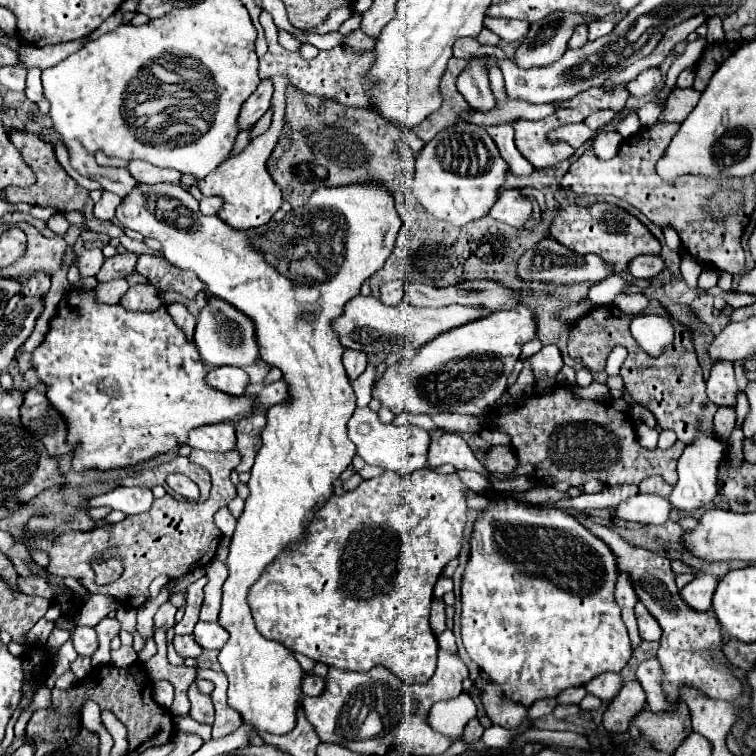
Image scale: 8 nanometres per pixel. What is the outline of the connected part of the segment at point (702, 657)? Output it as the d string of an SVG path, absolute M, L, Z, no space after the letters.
M564 508L564 512L576 518L592 534L596 534L596 538L604 540L604 544L608 544L612 554L616 554L618 572L626 572L632 578L632 586L636 586L636 596L648 608L648 612L658 620L662 628L658 660L664 668L664 690L668 694L668 700L672 704L680 704L678 688L682 684L700 688L706 696L716 700L726 700L726 702L736 700L742 692L742 684L732 676L730 668L726 666L726 656L722 654L720 624L714 618L714 614L696 612L680 598L680 592L674 584L674 572L670 570L670 560L624 540L612 528L592 522L590 516L586 516L584 512L572 508Z

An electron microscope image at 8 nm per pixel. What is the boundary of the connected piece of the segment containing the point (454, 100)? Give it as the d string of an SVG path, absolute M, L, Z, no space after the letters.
M452 58L448 62L448 68L446 68L446 72L442 76L442 84L440 84L442 96L444 96L444 102L442 102L440 110L438 112L432 112L422 124L418 124L414 128L414 132L424 142L430 142L430 138L436 136L440 130L452 126L458 120L458 116L470 108L468 102L464 100L464 96L456 90L456 78L458 78L458 74L466 66L468 66L468 62L466 60L458 60L458 58Z

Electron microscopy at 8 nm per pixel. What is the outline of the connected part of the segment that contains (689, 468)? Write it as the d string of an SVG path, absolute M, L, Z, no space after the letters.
M702 430L698 432L698 436L684 448L684 452L678 460L678 482L668 498L672 502L672 506L696 516L698 508L706 506L708 502L712 502L716 498L716 462L720 462L720 458L724 458L726 448L728 446L722 444L720 440L716 440L714 436L708 436Z

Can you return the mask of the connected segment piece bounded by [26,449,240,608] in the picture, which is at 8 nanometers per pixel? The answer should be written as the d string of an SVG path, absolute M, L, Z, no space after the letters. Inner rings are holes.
M193 449L188 454L188 458L194 464L202 464L202 468L206 468L212 478L212 490L206 502L186 502L186 500L180 502L166 494L164 498L154 500L148 512L126 516L122 522L112 524L108 528L94 528L88 532L66 532L60 536L36 538L32 542L26 542L26 546L48 552L50 556L48 570L52 574L82 578L82 584L90 592L114 596L122 606L140 608L148 600L148 586L156 576L168 574L170 578L182 578L188 572L196 568L204 568L208 566L208 562L214 560L216 548L222 538L220 530L214 524L214 514L220 508L228 506L230 500L236 498L236 486L230 482L230 472L240 462L240 454L236 450L206 452L206 450ZM116 552L122 558L124 574L108 586L98 586L94 582L94 570L90 568L90 560L92 558L108 560L108 558L114 558Z

